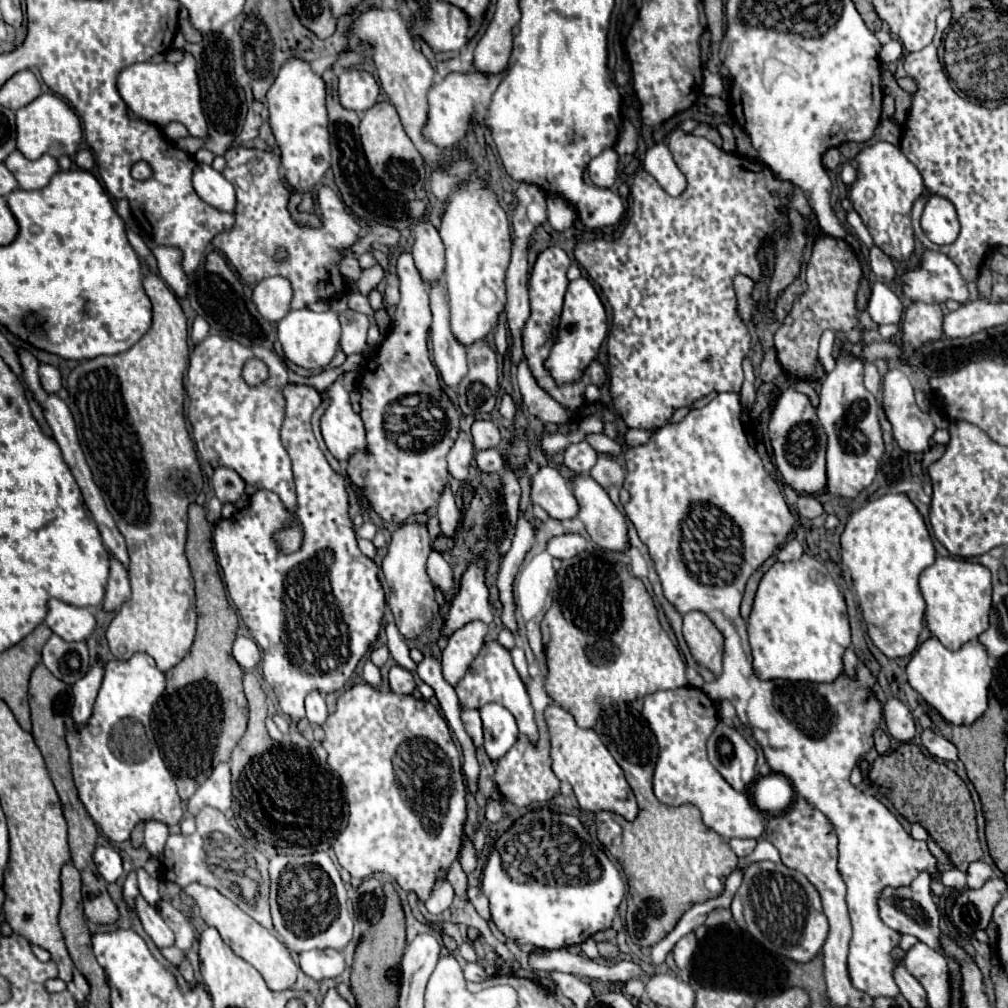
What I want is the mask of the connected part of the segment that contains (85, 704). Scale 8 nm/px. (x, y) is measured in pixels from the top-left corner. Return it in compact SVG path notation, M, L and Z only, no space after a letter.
M97 657L95 663L89 667L89 671L85 673L83 679L79 679L73 685L73 709L71 709L71 717L77 725L85 725L89 721L91 709L93 709L93 701L97 697L97 691L101 687L101 679L103 679L103 663Z

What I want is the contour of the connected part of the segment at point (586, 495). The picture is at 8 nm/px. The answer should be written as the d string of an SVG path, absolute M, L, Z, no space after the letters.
M575 473L571 479L571 489L573 489L573 495L579 503L577 517L583 521L591 539L603 549L623 551L627 547L627 523L625 523L625 517L621 515L621 511L611 503L605 489L589 473Z

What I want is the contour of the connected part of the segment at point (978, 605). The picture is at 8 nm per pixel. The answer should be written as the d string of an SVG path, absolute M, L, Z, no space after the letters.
M937 557L935 563L921 573L919 587L927 603L927 629L947 649L955 651L963 643L975 641L985 627L989 627L991 573L987 567L959 557Z

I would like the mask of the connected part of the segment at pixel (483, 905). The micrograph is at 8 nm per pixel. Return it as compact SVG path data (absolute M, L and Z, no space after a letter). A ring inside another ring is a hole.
M467 887L467 893L469 893L469 901L475 905L477 913L479 913L485 921L489 921L489 919L491 919L489 901L487 901L487 897L481 893L481 889L479 889L479 887Z

